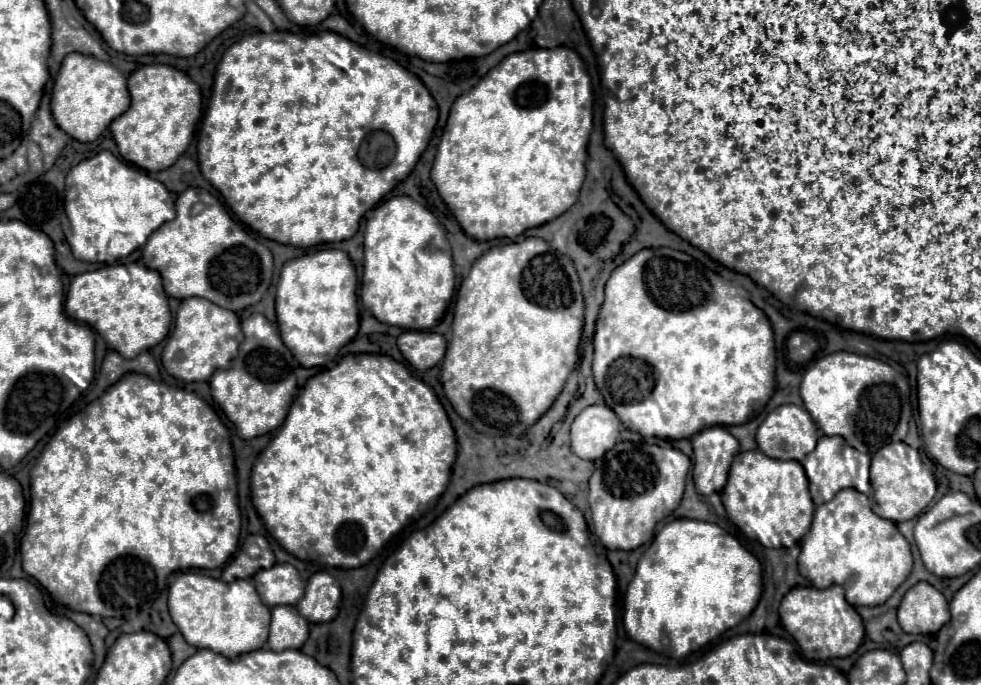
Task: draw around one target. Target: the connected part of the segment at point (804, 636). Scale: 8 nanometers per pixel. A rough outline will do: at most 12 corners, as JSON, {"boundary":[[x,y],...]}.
{"boundary":[[841,585],[793,587],[783,627],[811,661],[849,657],[863,619]]}

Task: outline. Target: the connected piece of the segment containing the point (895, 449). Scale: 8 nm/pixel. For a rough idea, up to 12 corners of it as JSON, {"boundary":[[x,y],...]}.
{"boundary":[[889,443],[872,455],[875,513],[921,515],[935,477],[919,451]]}

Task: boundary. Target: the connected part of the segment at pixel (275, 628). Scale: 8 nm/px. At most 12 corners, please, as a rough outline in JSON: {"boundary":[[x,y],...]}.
{"boundary":[[291,605],[271,609],[271,651],[301,649],[309,621]]}

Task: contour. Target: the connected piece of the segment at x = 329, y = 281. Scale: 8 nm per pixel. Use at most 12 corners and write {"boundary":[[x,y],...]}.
{"boundary":[[341,249],[283,265],[277,325],[303,367],[359,329],[357,273]]}

